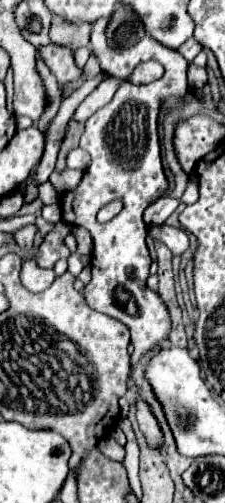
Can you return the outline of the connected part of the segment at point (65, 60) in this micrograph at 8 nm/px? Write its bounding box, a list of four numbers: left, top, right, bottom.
[41,44,81,86]

